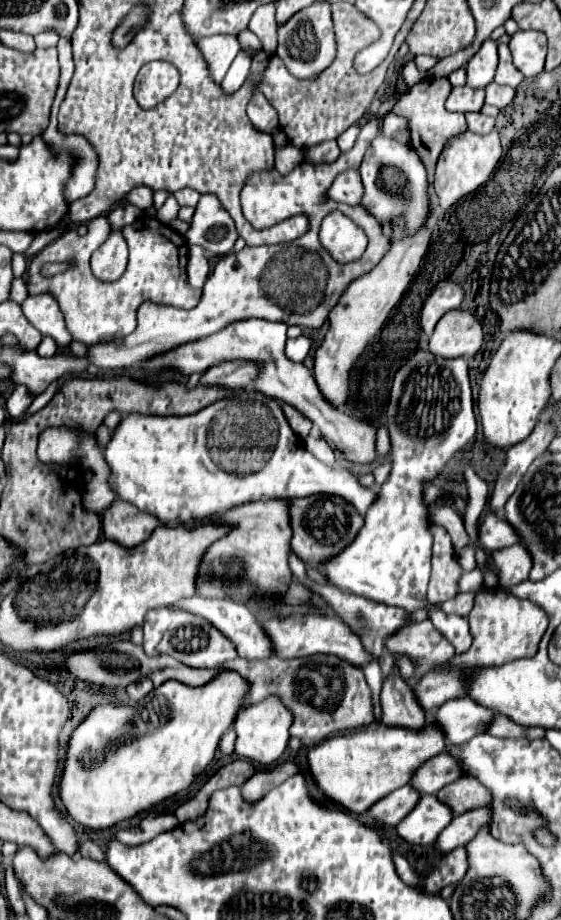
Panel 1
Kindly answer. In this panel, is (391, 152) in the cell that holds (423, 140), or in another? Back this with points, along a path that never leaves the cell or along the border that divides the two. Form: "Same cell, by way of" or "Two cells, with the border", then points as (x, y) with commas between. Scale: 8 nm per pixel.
Two cells, with the border (409, 145), (418, 153), (419, 160), (422, 161), (427, 171), (431, 195), (427, 220)

